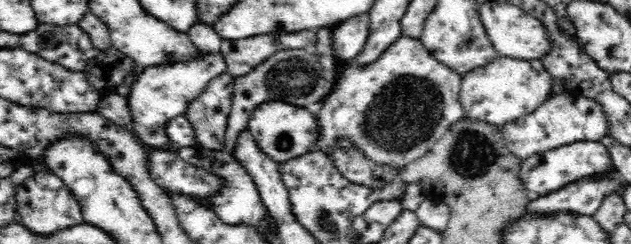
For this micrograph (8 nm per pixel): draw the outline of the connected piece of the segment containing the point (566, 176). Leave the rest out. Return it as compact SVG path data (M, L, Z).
M578 141L523 159L519 176L529 195L539 198L549 195L565 185L584 180L586 177L608 173L612 169L612 165L610 152L602 142Z

